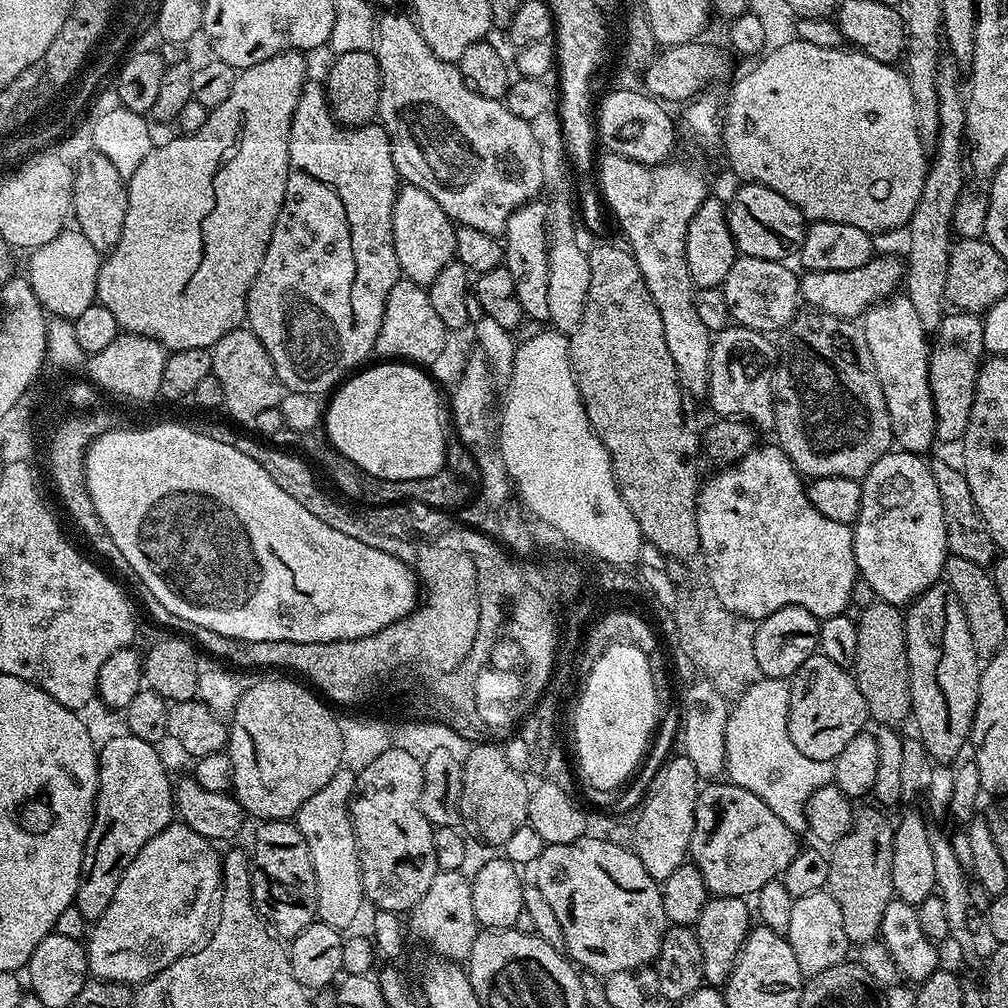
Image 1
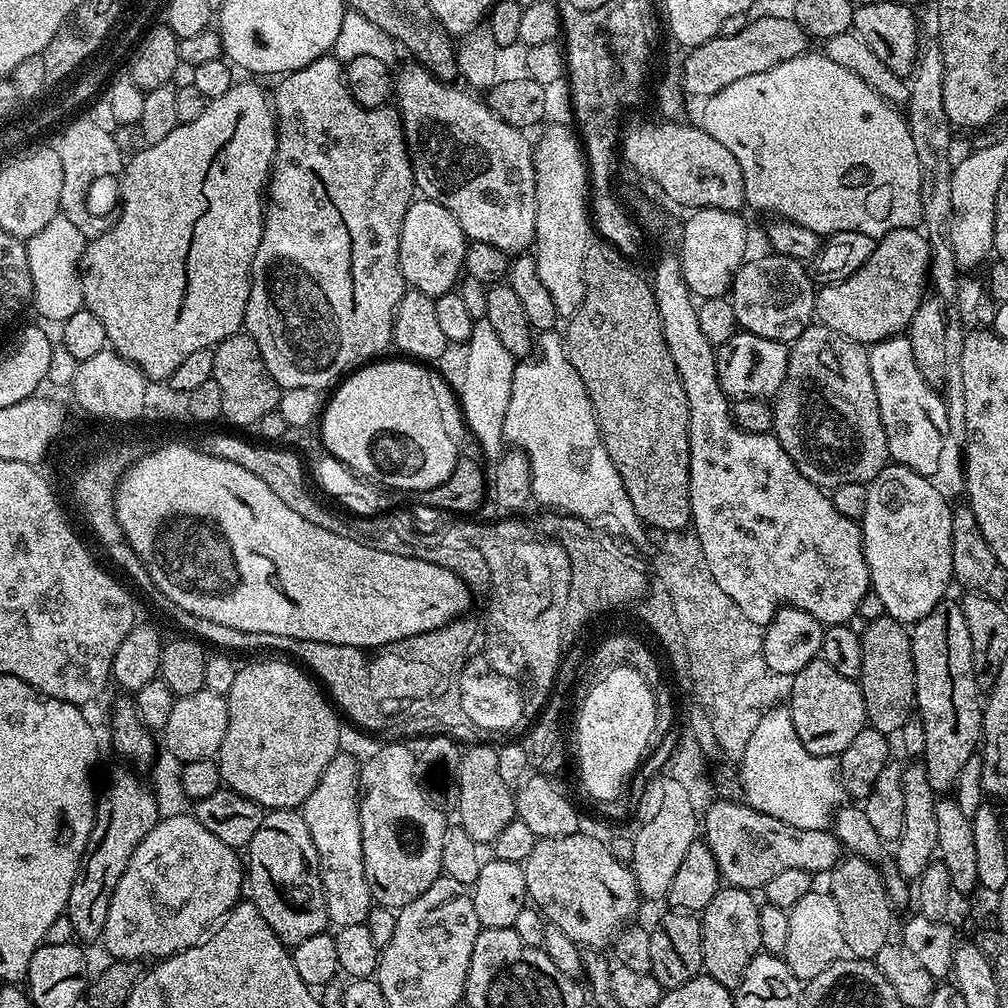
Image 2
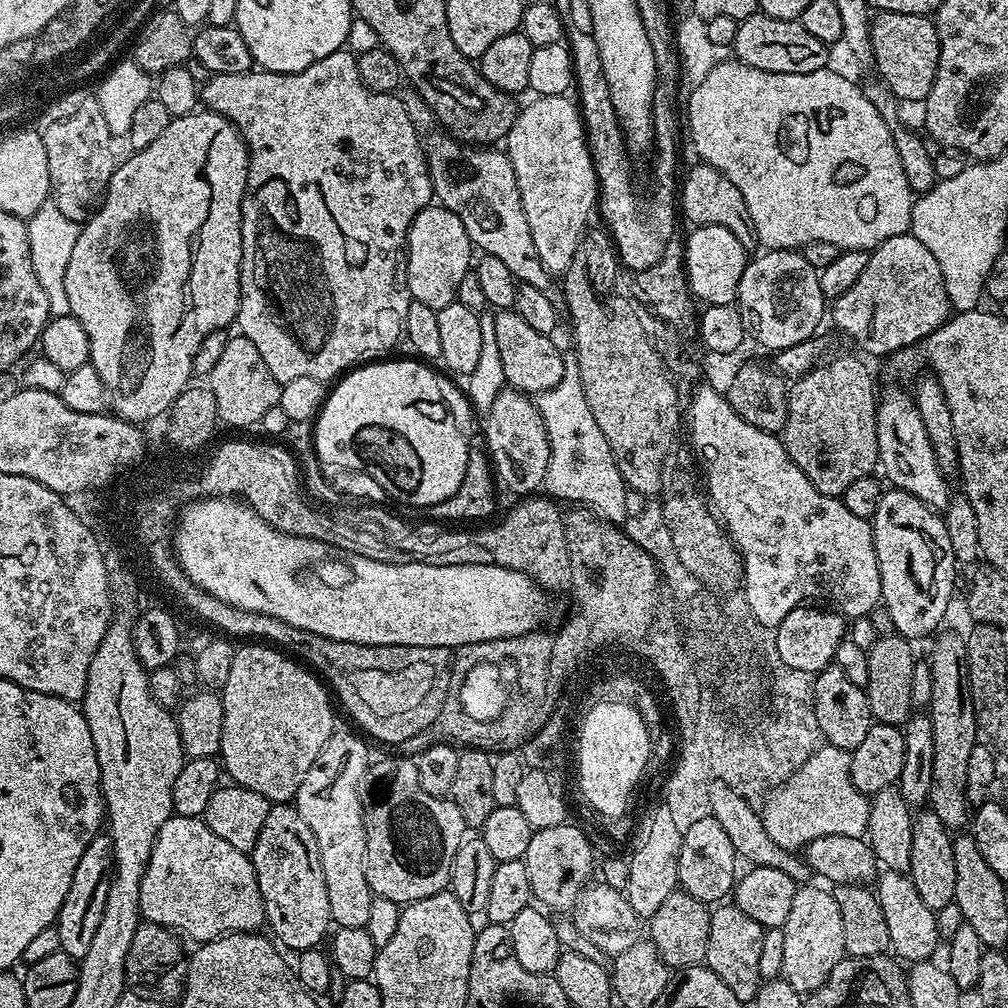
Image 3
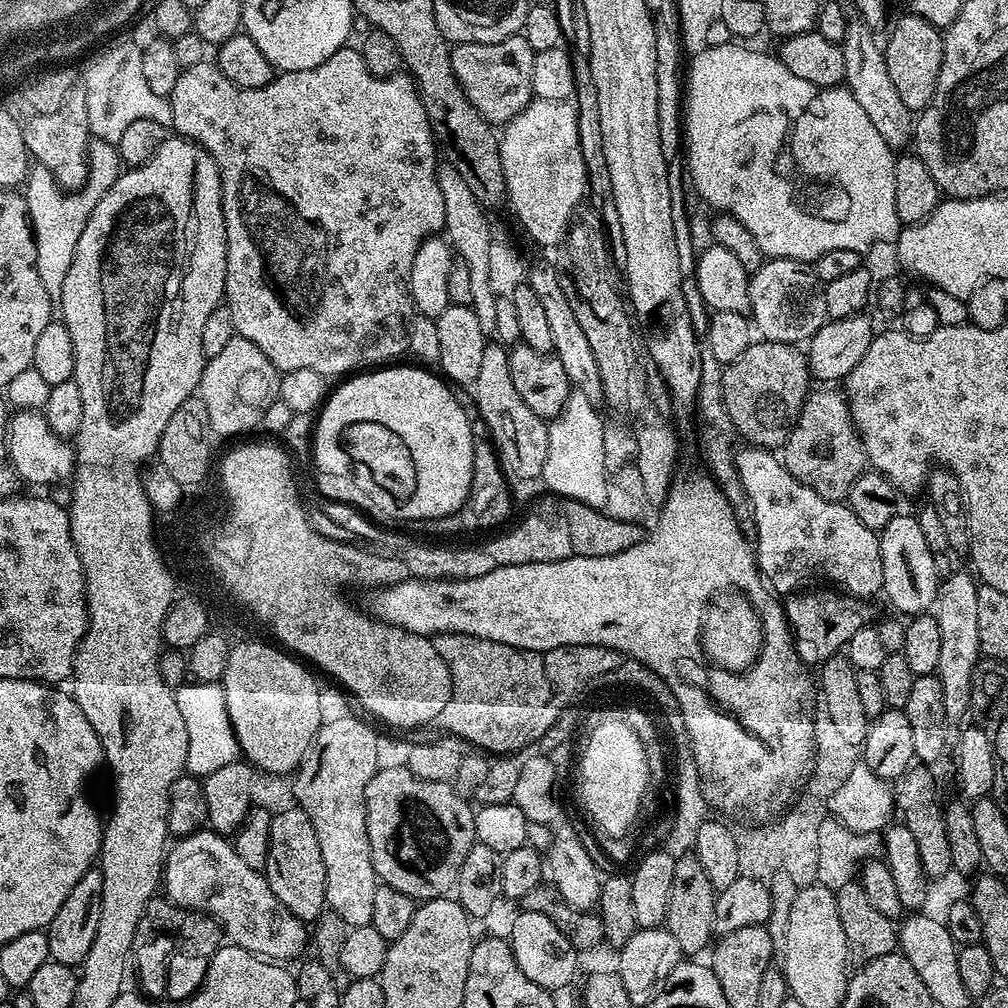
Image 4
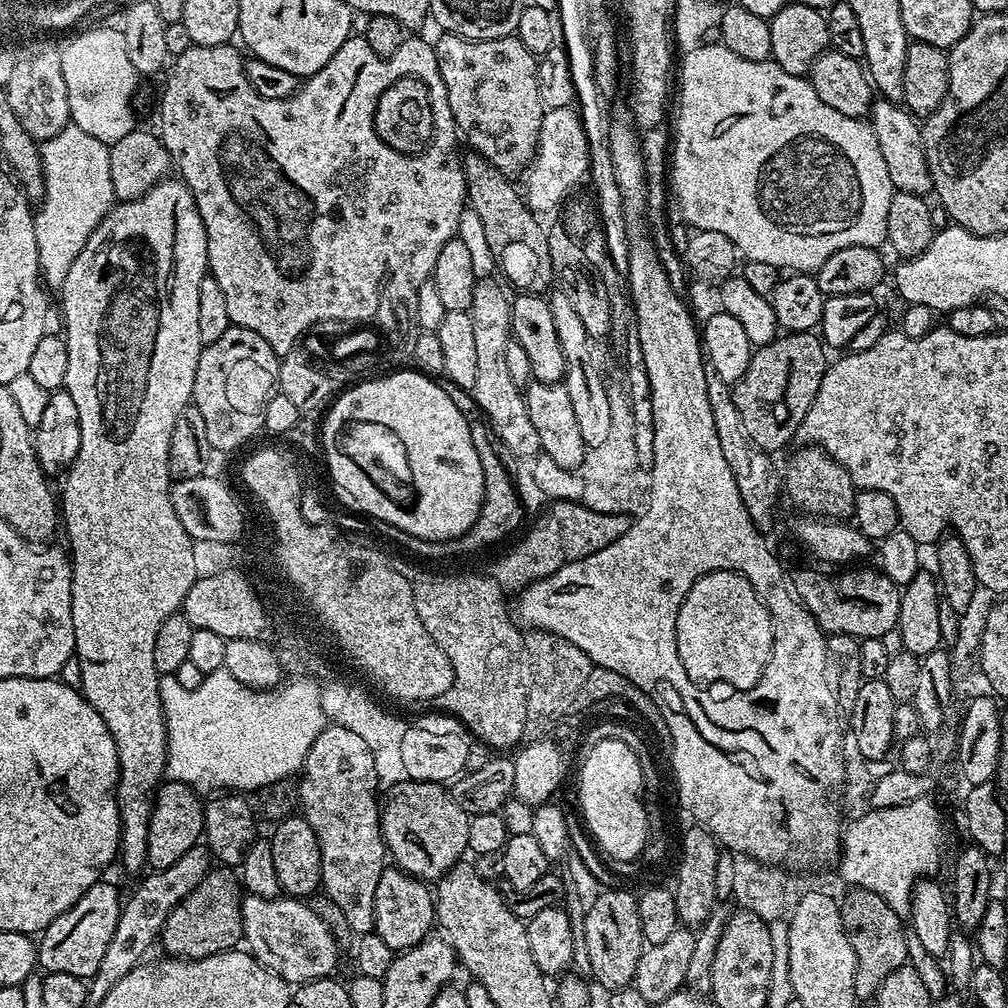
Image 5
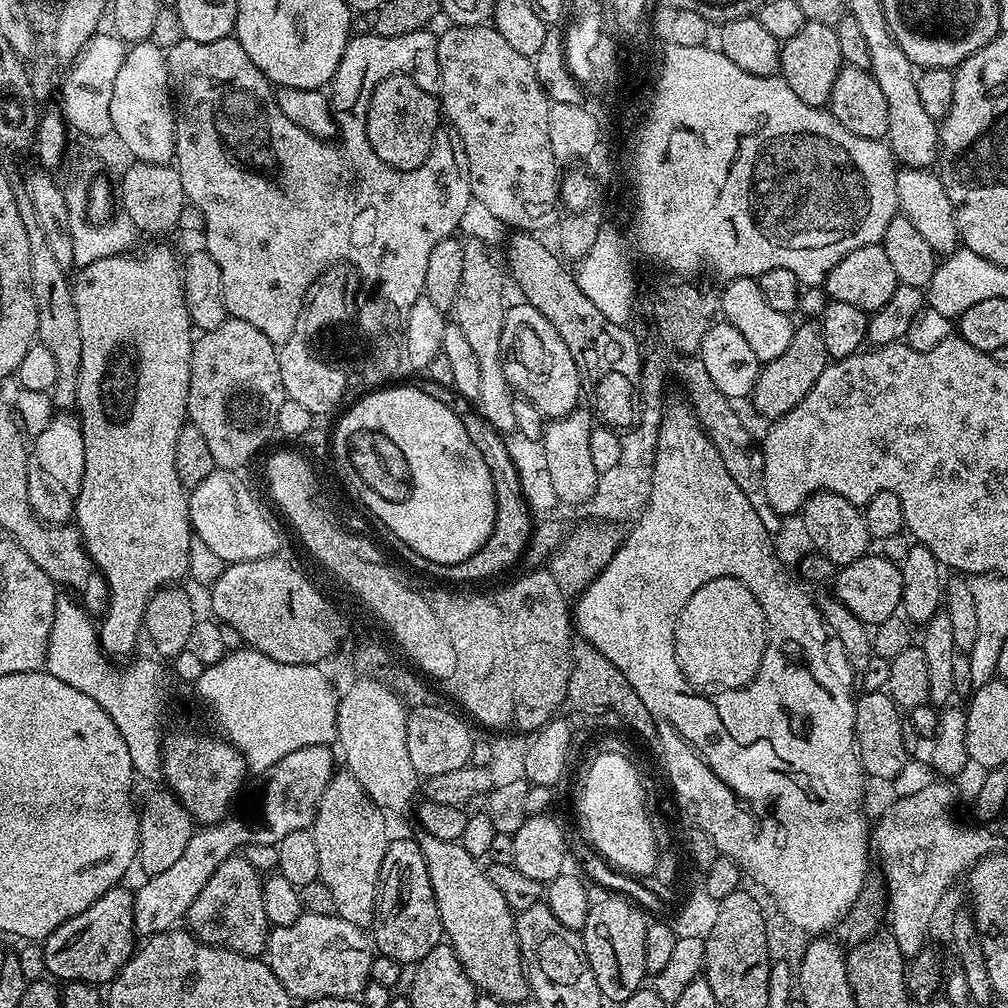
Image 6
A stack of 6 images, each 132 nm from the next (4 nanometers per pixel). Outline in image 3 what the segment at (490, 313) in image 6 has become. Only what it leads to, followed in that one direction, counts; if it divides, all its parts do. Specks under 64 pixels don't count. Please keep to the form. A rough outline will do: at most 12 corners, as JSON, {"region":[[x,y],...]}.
{"region":[[502,389],[485,445],[501,484],[535,493],[549,468],[543,413]]}

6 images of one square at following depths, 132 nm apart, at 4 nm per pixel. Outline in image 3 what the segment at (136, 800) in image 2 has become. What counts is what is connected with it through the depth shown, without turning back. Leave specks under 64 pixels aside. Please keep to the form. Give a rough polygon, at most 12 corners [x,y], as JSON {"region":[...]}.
{"region":[[97,834],[54,925],[77,962],[102,922],[112,840]]}

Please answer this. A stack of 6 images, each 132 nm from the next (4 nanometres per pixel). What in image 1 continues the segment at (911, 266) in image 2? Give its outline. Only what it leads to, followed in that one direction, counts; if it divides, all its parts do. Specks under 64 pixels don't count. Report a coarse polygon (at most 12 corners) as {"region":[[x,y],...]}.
{"region":[[876,254],[858,270],[805,271],[800,298],[843,320],[901,287],[904,264]]}

